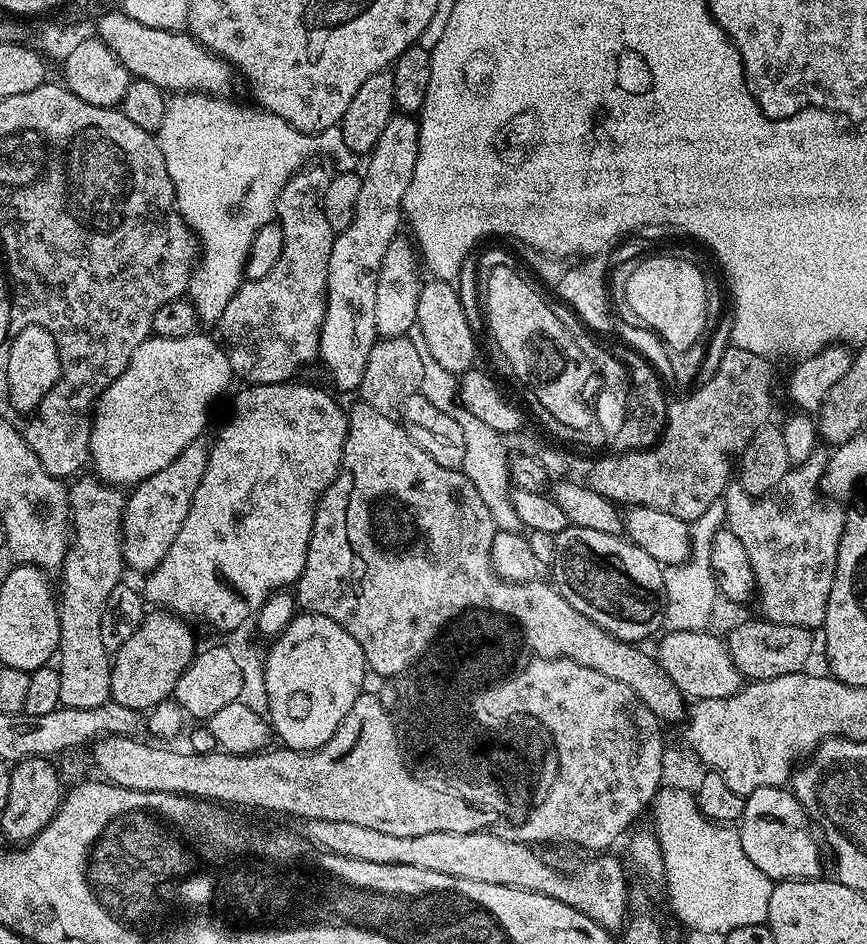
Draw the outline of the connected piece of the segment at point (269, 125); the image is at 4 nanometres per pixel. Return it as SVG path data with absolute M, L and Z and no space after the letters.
M172 98L168 100L166 114L162 114L162 126L158 133L162 158L166 158L166 170L176 195L176 209L192 227L198 241L198 259L188 283L187 299L192 301L197 317L208 324L215 325L226 310L226 302L234 298L246 277L244 267L250 254L250 242L262 226L273 223L276 216L276 203L280 191L290 177L313 159L315 152L332 152L334 159L344 170L357 166L357 153L346 146L339 126L328 128L325 132L309 134L300 132L282 118L263 110L256 110L252 120L256 129L252 136L248 133L248 112L226 98Z

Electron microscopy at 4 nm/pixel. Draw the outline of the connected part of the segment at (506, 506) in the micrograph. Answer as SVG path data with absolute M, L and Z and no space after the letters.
M462 404L456 408L456 412L450 413L450 418L454 418L458 426L462 426L462 435L466 437L466 458L462 471L466 479L478 490L478 494L482 494L482 502L486 502L486 510L490 510L490 518L494 518L499 530L521 531L522 525L512 505L513 493L510 491L508 475L510 451L508 452L507 444L509 441L500 435L498 430L492 430L485 423L476 424L474 415L470 414Z

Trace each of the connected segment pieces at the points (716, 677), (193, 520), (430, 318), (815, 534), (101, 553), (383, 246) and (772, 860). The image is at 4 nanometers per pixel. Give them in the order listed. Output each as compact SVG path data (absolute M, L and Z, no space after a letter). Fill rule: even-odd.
M665 631L659 637L660 656L658 652L658 663L663 672L678 686L678 690L686 698L693 701L709 700L710 698L730 698L742 687L742 677L738 666L734 666L734 658L730 658L730 650L723 639L711 636L711 631L703 632L669 632Z
M296 383L249 384L241 387L241 392L232 404L232 417L221 426L216 441L211 441L208 465L202 474L202 482L198 482L198 490L194 490L194 502L190 506L190 514L186 514L186 522L182 522L182 530L178 530L178 538L174 538L170 550L166 550L166 558L162 558L162 562L158 562L154 571L143 577L142 595L149 605L174 612L192 622L196 622L196 619L205 620L210 627L217 628L221 634L227 634L240 626L244 620L252 620L273 592L287 589L300 579L306 566L306 550L310 546L316 506L320 503L321 494L328 489L340 469L342 450L348 437L348 417L345 409L340 409L339 402L331 396L331 391L323 392L312 384Z
M428 278L428 281L425 279L421 283L416 328L425 338L431 357L442 366L443 370L461 374L477 363L475 362L477 333L470 330L470 322L466 322L460 295L449 281Z
M817 450L806 462L789 467L788 473L778 482L778 486L764 496L752 496L738 482L729 483L722 497L726 527L738 534L746 554L750 557L750 566L756 579L757 601L762 600L768 610L765 619L782 626L802 626L809 630L824 627L826 610L830 602L830 590L834 586L834 574L838 562L838 546L842 542L842 530L846 512L839 503L828 503L822 499L820 479L828 465L829 453ZM764 586L771 586L766 592Z
M87 475L73 479L68 488L70 543L64 559L64 567L58 574L62 580L60 588L58 586L58 622L60 623L58 671L62 678L58 698L61 705L66 708L93 708L109 703L112 695L110 690L112 660L106 646L102 646L102 610L106 608L106 598L110 596L110 590L114 590L114 586L121 584L123 576L120 575L126 572L122 550L125 493L115 484L105 484L95 475Z
M394 114L386 122L386 130L382 130L382 138L372 147L367 157L368 169L362 172L358 206L354 214L354 222L346 226L346 230L335 233L328 263L328 301L326 314L320 331L319 363L324 363L328 376L332 379L333 389L341 388L344 392L355 393L362 382L362 374L366 370L366 358L370 358L370 350L377 342L374 326L374 293L378 291L378 270L382 266L382 258L392 240L397 239L396 232L402 228L402 209L406 186L410 186L410 178L414 178L414 166L418 162L418 138L420 126L417 117L412 114Z
M787 787L754 790L754 794L750 794L744 801L744 813L740 815L738 831L742 838L742 850L746 850L746 858L750 858L750 862L754 862L754 866L758 866L758 870L762 870L762 874L769 876L773 882L811 880L821 875L822 848L818 843L817 833L810 827L808 815L805 814L798 798L792 795Z

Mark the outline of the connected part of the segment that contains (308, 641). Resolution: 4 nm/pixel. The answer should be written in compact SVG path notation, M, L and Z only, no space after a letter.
M305 611L293 616L271 644L264 657L271 731L283 747L313 752L334 738L334 730L365 691L362 646L334 618Z

